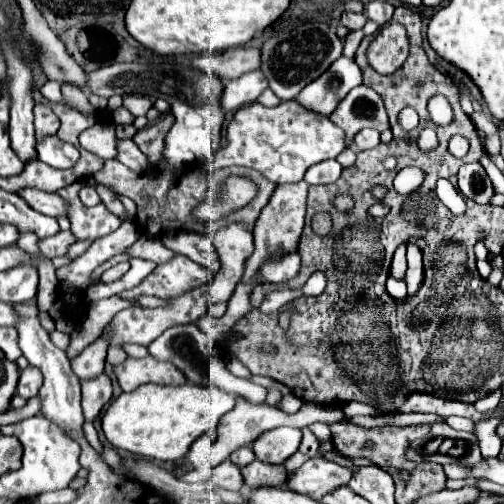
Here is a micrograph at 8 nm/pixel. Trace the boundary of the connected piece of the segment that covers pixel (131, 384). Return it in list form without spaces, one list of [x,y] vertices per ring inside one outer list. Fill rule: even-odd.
[[[151,356],[143,360],[127,358],[123,364],[115,366],[115,374],[123,392],[133,392],[143,384],[163,384],[163,386],[183,386],[187,380],[173,368],[173,364],[165,364],[153,360]]]

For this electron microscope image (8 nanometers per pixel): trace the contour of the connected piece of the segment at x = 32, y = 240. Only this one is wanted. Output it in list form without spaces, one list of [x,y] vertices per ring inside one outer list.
[[[32,232],[22,234],[16,244],[25,250],[27,254],[31,254],[32,257],[39,255],[39,248],[37,248],[37,236]]]

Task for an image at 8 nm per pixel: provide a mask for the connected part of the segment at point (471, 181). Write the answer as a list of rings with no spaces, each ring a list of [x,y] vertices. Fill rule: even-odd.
[[[469,162],[463,164],[459,168],[459,190],[463,196],[479,202],[479,204],[487,204],[493,196],[493,184],[485,172],[485,168],[479,162]]]

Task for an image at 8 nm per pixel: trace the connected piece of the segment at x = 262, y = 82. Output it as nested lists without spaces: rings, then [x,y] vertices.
[[[261,70],[243,74],[237,80],[227,80],[225,94],[223,94],[223,108],[235,110],[249,102],[255,102],[267,86],[269,82],[265,80],[265,74]]]

